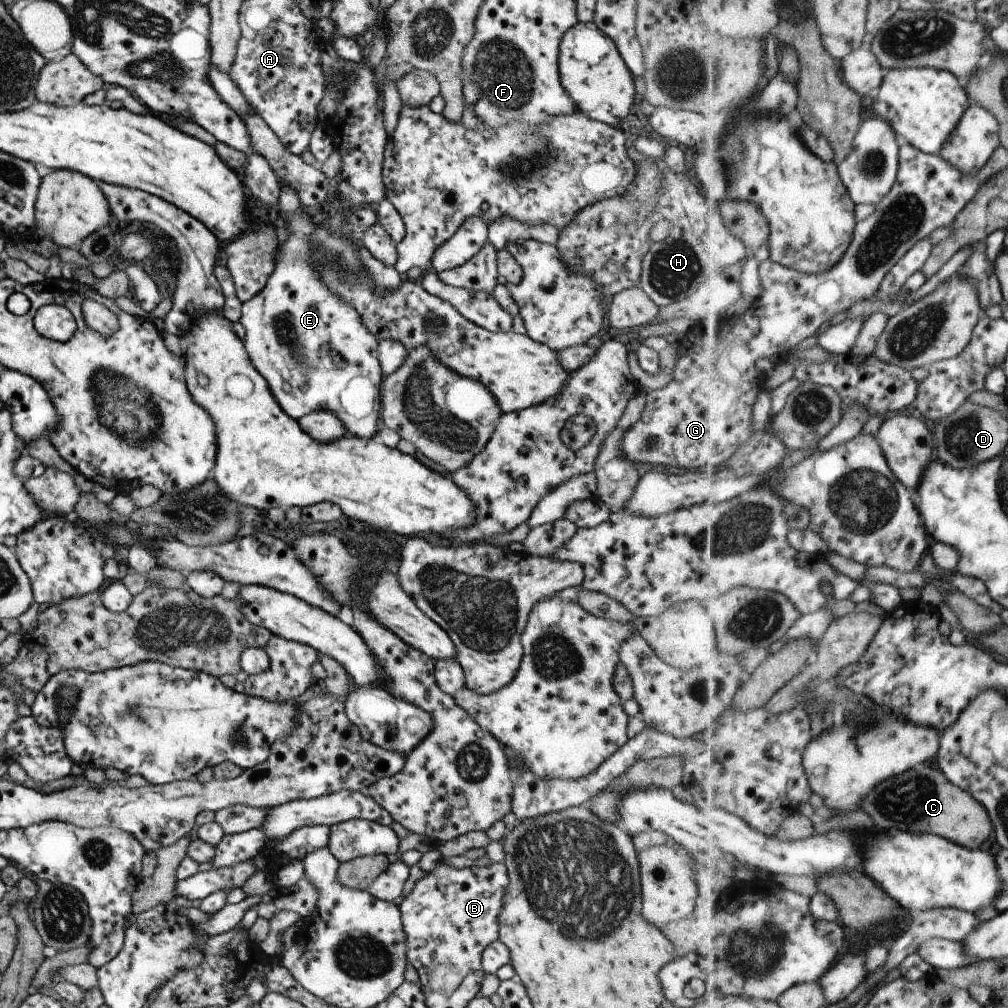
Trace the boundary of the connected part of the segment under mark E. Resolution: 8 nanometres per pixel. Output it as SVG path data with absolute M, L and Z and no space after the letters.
M280 182L280 195L273 209L274 215L288 230L284 243L277 248L274 269L265 286L249 300L242 302L240 319L245 329L242 338L245 352L255 370L266 380L267 386L290 419L297 420L313 411L329 411L343 425L345 432L363 440L375 438L380 428L380 384L382 374L377 362L376 338L363 326L360 316L336 295L330 293L308 263L310 236L315 213L305 212L297 195Z

